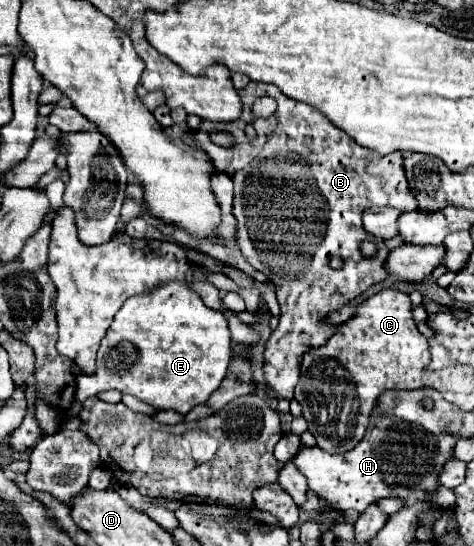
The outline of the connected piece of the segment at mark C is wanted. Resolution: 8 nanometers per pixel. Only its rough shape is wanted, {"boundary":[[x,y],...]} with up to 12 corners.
{"boundary":[[383,290],[303,356],[317,446],[349,452],[383,390],[433,386],[411,300]]}

